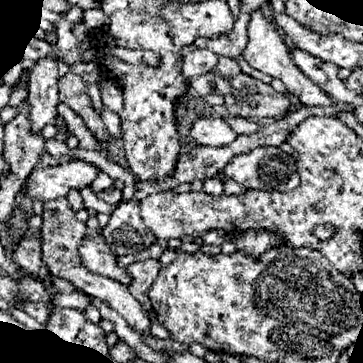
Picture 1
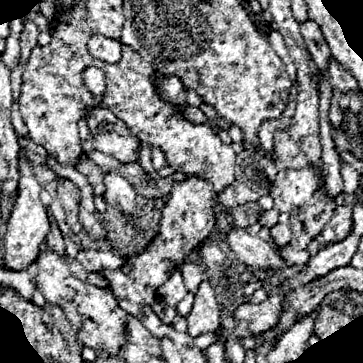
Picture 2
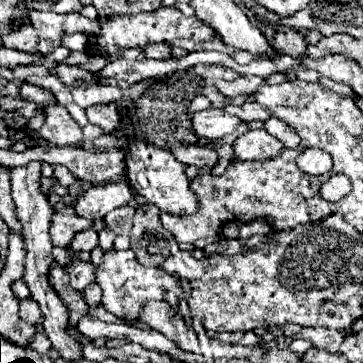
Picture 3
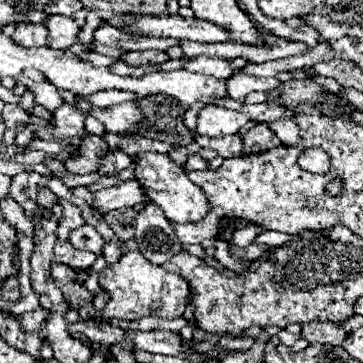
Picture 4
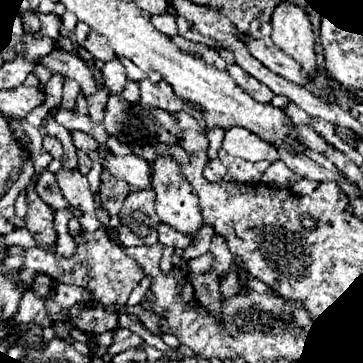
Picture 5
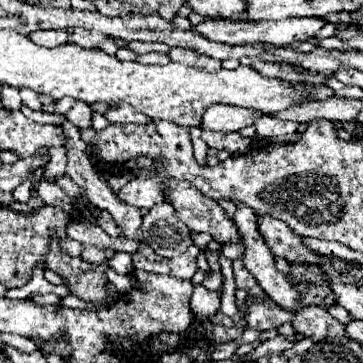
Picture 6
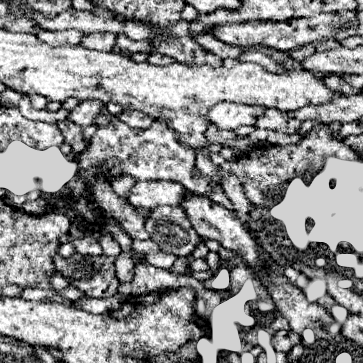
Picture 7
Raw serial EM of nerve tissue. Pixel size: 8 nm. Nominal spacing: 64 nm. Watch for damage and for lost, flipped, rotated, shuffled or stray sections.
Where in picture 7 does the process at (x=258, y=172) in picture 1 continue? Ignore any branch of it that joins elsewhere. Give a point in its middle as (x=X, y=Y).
(x=272, y=120)

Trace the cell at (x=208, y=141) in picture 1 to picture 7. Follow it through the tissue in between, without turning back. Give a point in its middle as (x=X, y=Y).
(x=227, y=117)

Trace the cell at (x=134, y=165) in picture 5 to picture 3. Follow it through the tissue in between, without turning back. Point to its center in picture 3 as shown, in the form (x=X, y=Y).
(x=94, y=204)

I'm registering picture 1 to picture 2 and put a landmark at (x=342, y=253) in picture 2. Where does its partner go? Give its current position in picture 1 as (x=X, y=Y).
(x=14, y=232)

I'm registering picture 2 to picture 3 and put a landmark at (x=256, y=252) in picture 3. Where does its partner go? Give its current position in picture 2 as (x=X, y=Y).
(x=200, y=81)

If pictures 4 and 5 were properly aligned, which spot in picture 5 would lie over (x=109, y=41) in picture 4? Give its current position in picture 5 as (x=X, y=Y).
(x=180, y=23)

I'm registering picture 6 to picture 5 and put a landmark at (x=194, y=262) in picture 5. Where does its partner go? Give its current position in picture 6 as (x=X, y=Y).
(x=229, y=248)

